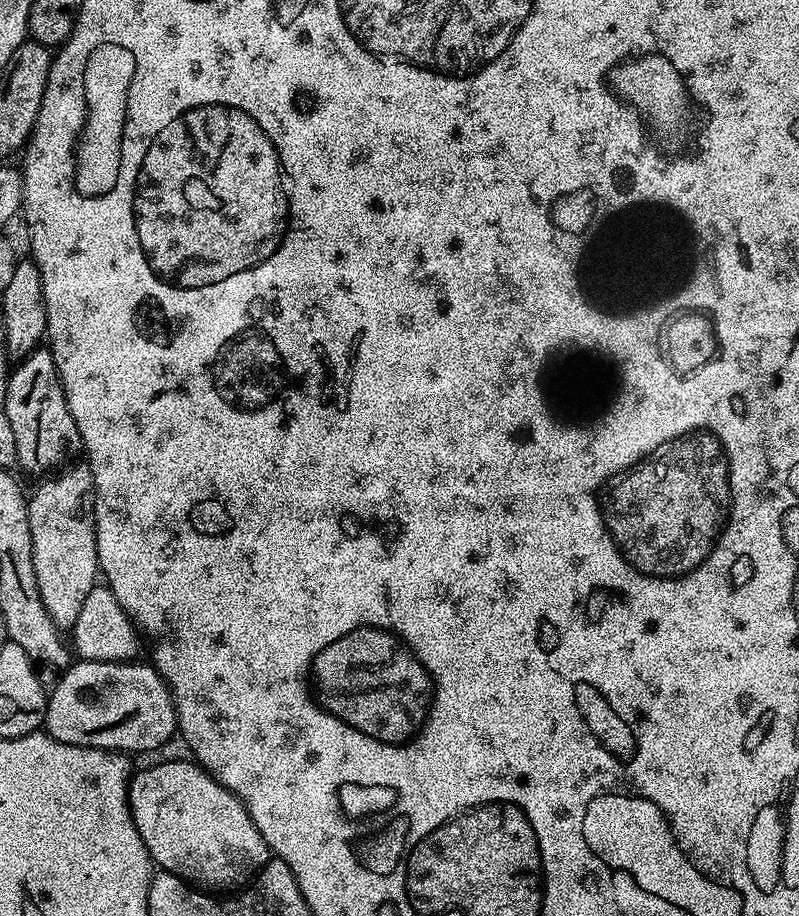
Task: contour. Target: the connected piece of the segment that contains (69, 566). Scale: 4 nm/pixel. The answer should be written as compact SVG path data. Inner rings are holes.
M87 463L75 464L61 467L55 474L41 479L44 481L30 492L28 500L32 561L38 594L42 598L42 606L46 606L50 618L61 630L70 630L74 626L90 590L97 587L101 575L96 549L92 472Z

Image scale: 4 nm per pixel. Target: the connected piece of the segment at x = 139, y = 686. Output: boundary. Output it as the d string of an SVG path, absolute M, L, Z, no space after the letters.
M81 660L69 663L68 667L59 673L60 681L56 685L51 685L47 693L48 705L44 711L43 731L51 739L69 744L70 746L82 746L83 748L111 748L117 752L133 754L132 752L152 752L155 748L160 748L173 735L177 735L176 727L176 704L172 701L172 691L168 688L168 683L158 674L158 670L153 668L151 663L144 662L98 662L97 660Z

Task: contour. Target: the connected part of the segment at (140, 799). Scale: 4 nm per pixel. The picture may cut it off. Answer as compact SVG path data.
M164 760L161 764L152 764L149 768L144 768L135 773L128 782L128 805L132 811L134 818L134 826L138 830L138 834L142 834L142 842L146 842L148 853L152 855L152 863L157 869L173 872L176 876L181 876L187 884L195 886L200 890L216 890L212 888L232 888L228 890L236 890L241 886L247 885L249 881L255 877L257 872L261 872L270 859L270 853L266 846L266 838L262 838L262 834L258 834L258 826L254 826L254 822L250 818L250 814L246 810L246 806L242 806L242 802L230 790L226 790L221 786L215 778L208 773L199 764L188 760Z

